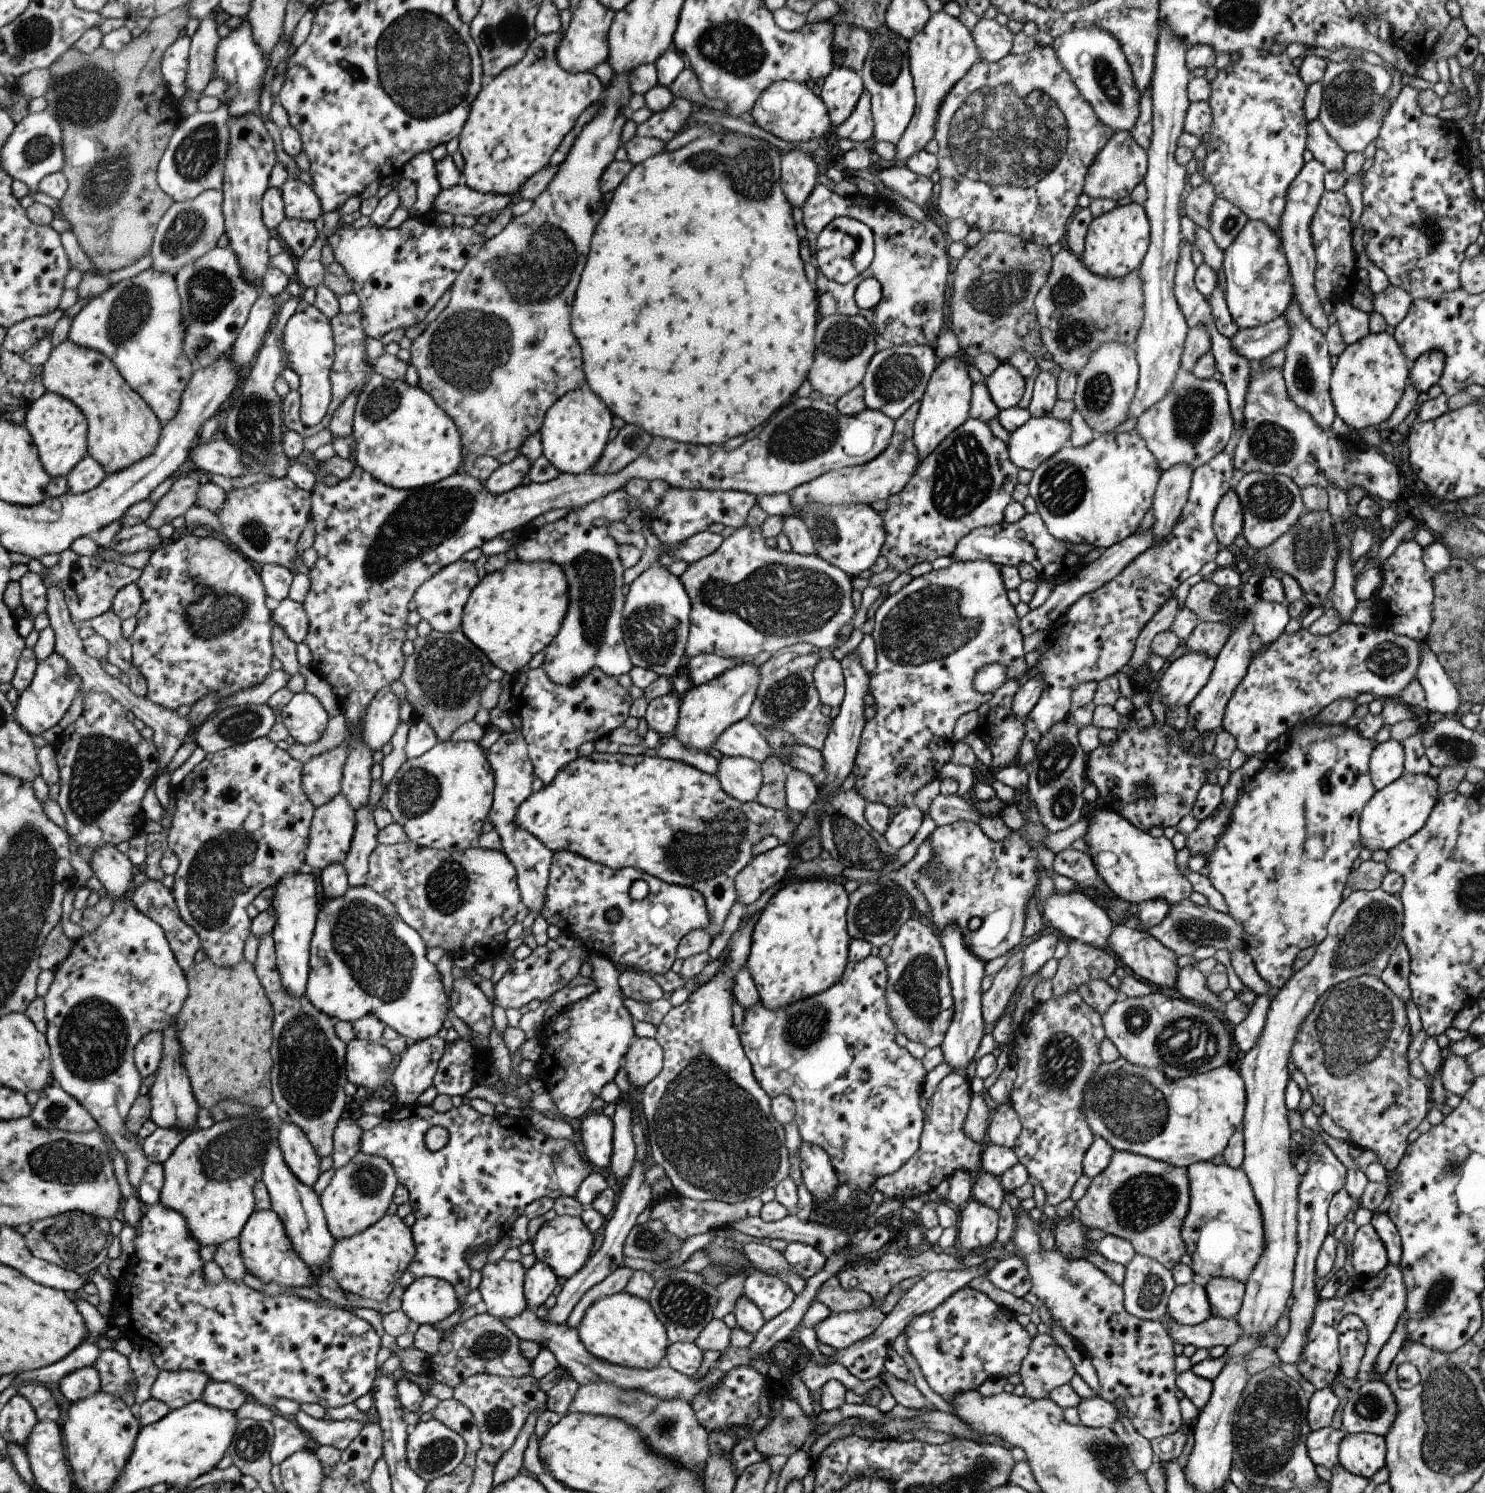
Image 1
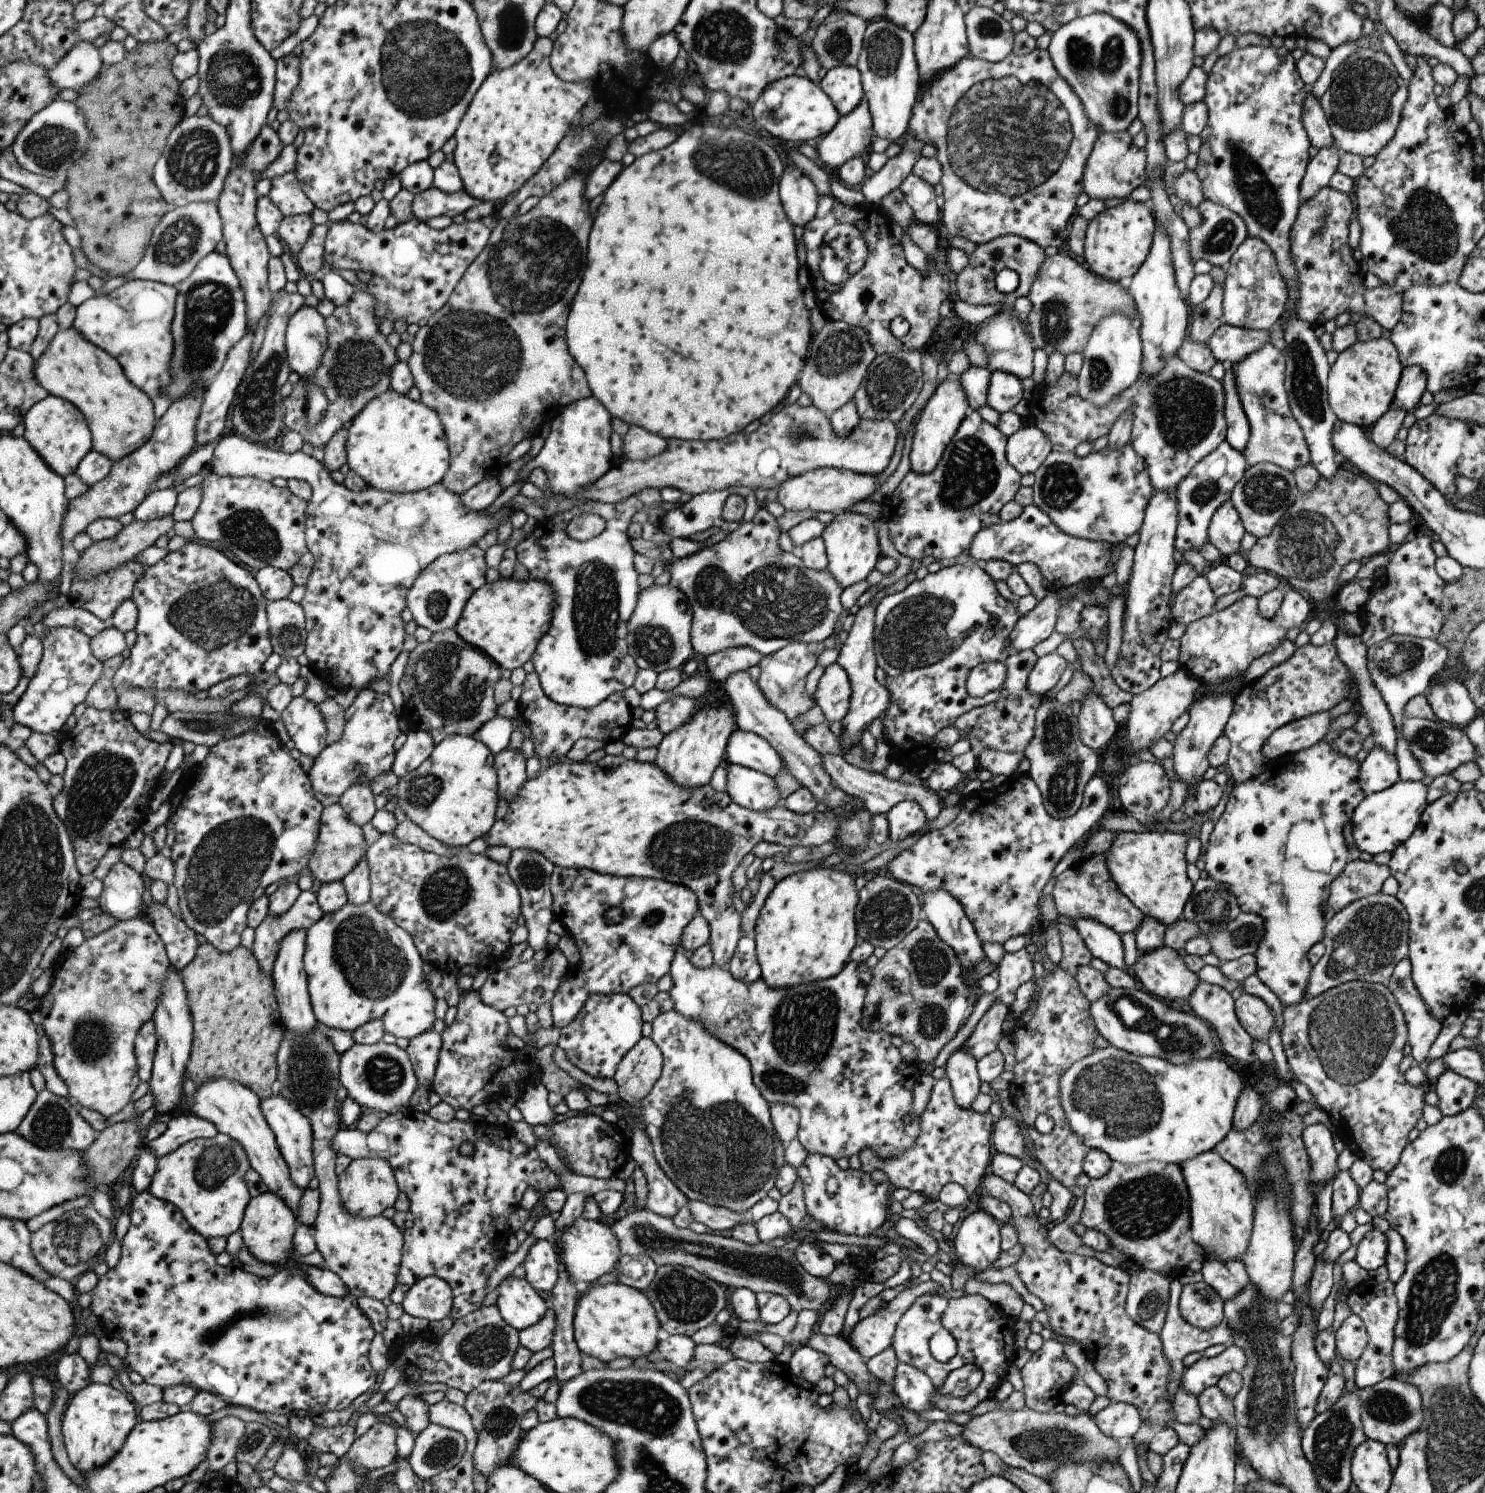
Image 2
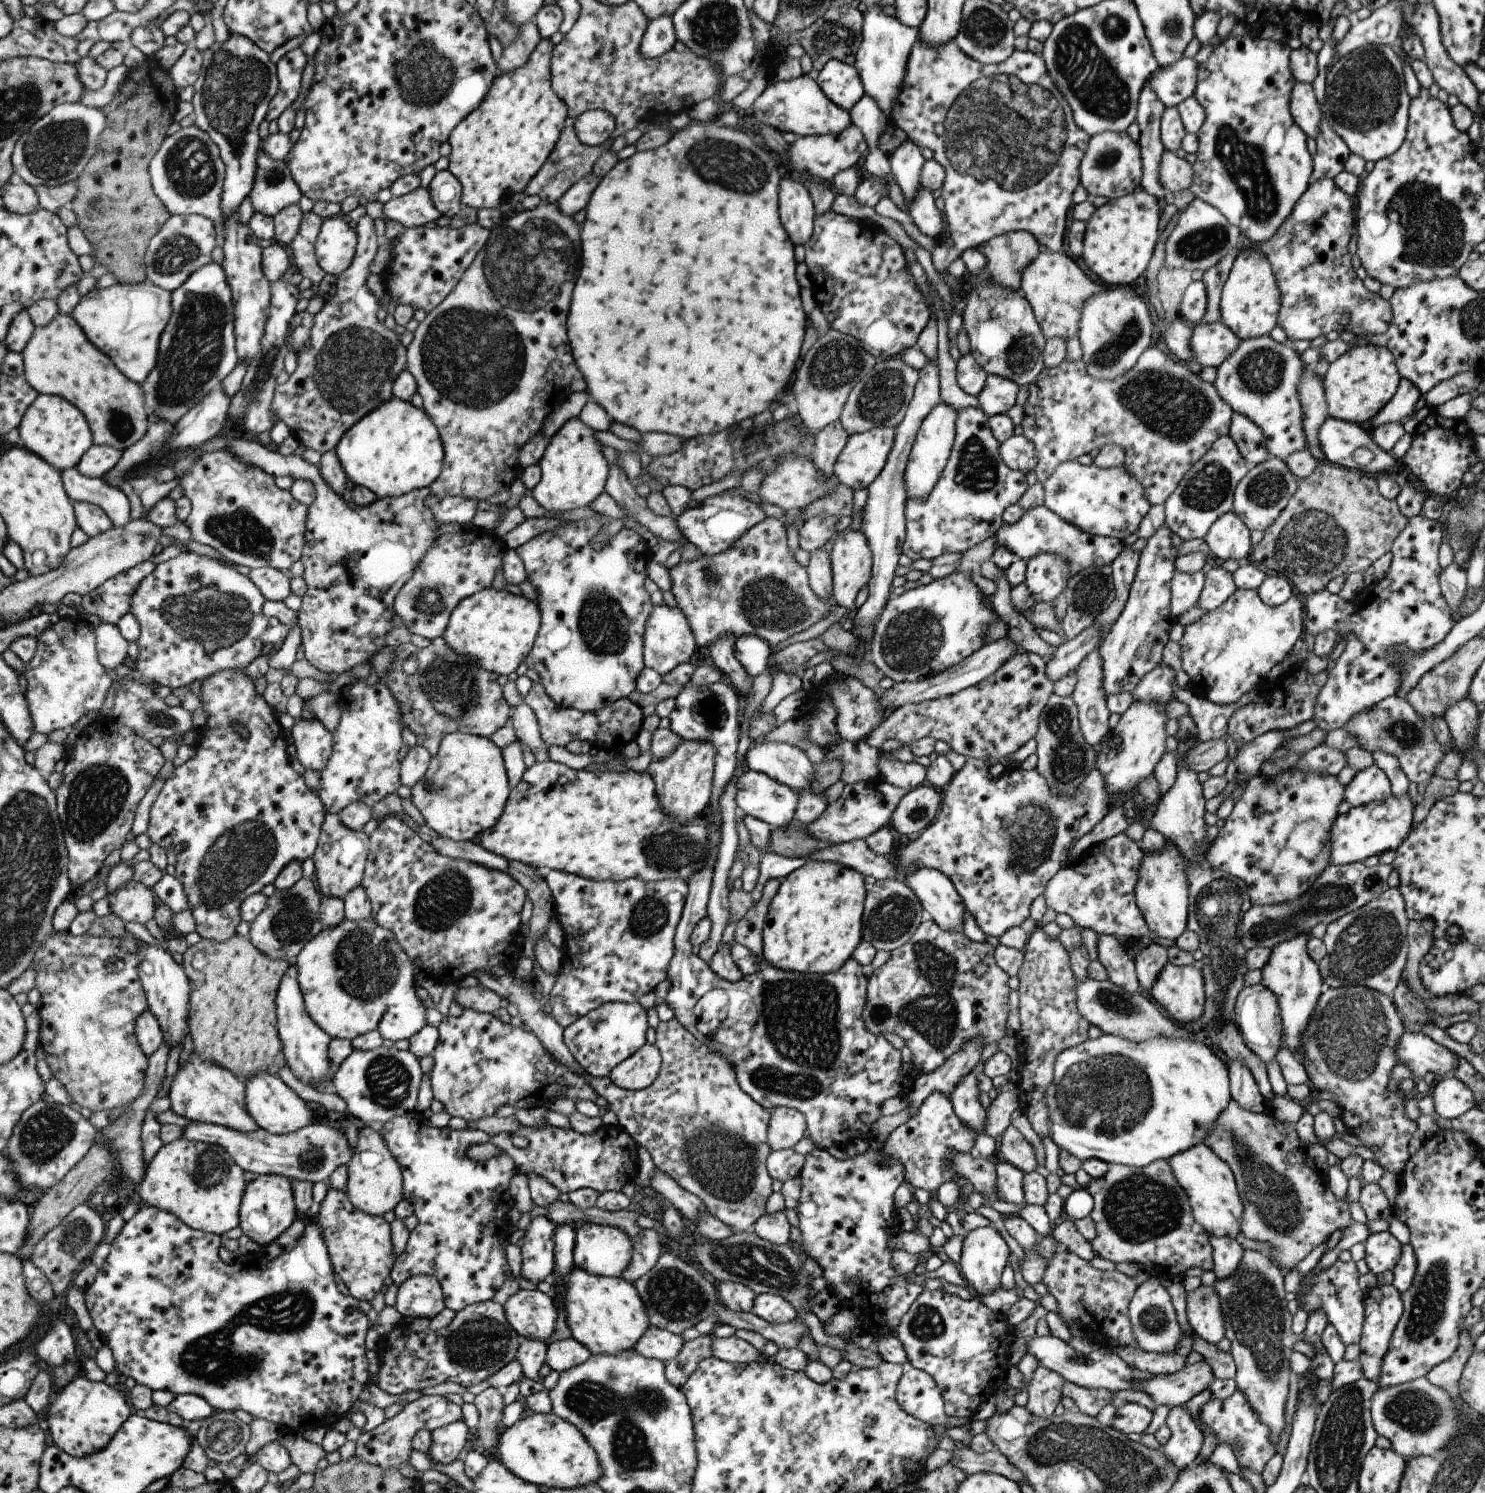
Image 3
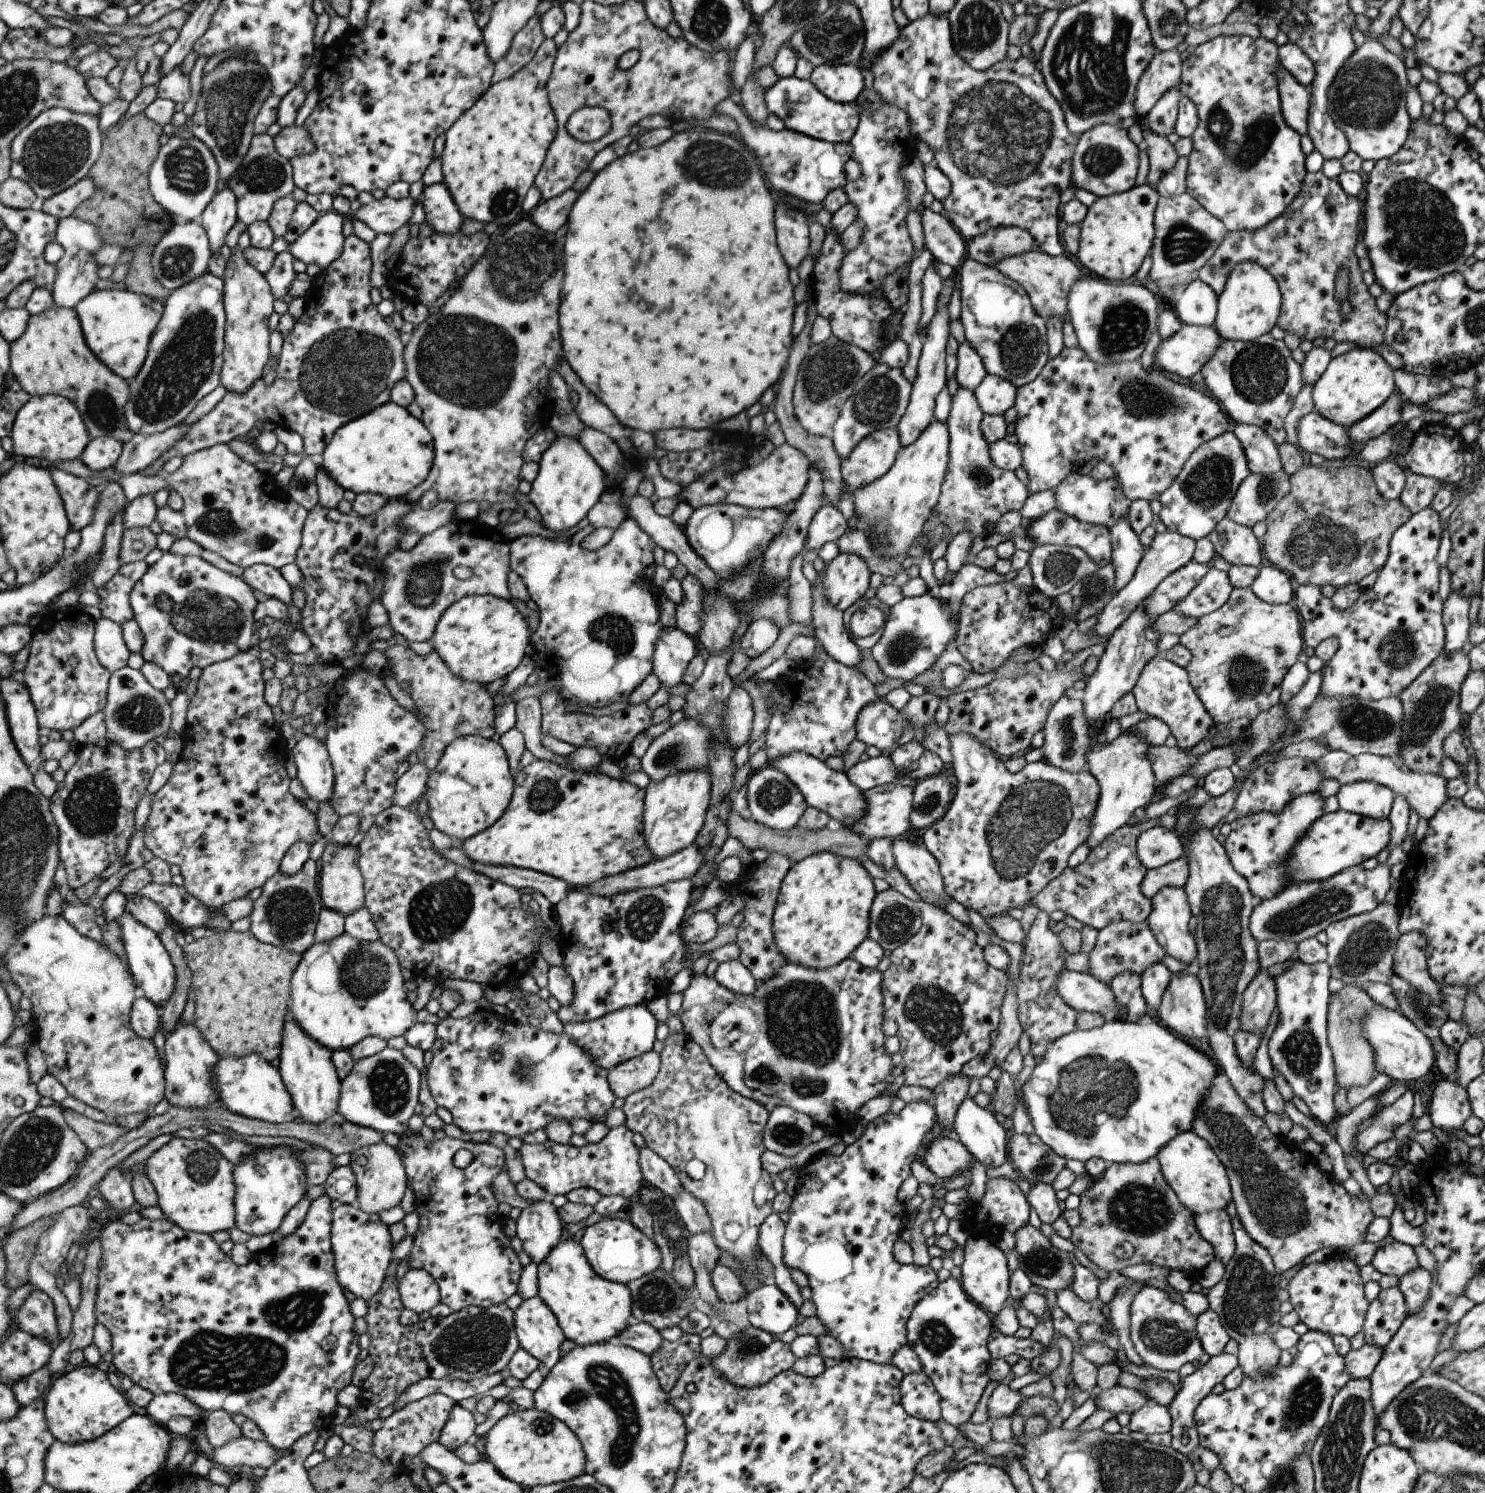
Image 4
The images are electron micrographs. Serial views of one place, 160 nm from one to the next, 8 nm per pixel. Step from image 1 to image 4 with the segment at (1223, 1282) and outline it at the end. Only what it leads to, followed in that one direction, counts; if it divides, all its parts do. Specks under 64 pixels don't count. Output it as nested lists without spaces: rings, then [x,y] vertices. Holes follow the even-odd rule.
[[[1211,1210],[1194,1216],[1197,1233],[1215,1252],[1214,1258],[1227,1265],[1235,1253],[1230,1218],[1224,1210]]]

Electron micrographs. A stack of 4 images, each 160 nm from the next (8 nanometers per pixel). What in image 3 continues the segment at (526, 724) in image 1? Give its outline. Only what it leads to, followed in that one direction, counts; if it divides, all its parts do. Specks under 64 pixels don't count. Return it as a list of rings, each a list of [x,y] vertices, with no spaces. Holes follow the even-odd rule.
[[[532,682],[527,694],[521,698],[534,712],[541,740],[547,745],[565,746],[571,740],[587,740],[597,749],[605,749],[621,754],[625,744],[635,740],[640,731],[641,708],[627,699],[618,698],[615,702],[596,711],[580,711],[571,707],[558,707],[544,691],[539,682]]]

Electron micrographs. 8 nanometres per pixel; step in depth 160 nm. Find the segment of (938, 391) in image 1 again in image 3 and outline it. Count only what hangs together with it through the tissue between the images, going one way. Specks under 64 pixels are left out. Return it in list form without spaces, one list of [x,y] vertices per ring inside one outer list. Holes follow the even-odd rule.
[[[938,402],[927,413],[927,416],[922,418],[912,442],[904,470],[906,500],[926,497],[927,494],[930,494],[935,482],[937,482],[954,443],[956,414],[957,412],[950,406],[943,402]]]

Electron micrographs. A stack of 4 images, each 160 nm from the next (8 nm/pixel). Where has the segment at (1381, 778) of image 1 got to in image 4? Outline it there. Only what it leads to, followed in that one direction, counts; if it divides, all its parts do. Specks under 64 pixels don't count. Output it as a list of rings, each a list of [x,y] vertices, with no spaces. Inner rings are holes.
[[[1371,781],[1341,785],[1334,796],[1339,809],[1373,820],[1388,818],[1393,802],[1389,788]]]

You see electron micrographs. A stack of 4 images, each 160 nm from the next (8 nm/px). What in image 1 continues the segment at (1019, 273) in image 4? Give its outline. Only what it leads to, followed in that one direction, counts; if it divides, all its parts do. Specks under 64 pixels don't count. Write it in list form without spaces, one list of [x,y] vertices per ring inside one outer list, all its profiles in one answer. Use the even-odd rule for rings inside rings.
[[[1060,249],[1052,256],[1049,274],[1045,284],[1035,295],[1034,307],[1041,344],[1051,354],[1052,361],[1061,371],[1074,373],[1076,378],[1091,353],[1103,343],[1113,341],[1133,347],[1144,315],[1141,283],[1138,270],[1131,271],[1121,278],[1102,277],[1089,272],[1080,259],[1068,249]]]

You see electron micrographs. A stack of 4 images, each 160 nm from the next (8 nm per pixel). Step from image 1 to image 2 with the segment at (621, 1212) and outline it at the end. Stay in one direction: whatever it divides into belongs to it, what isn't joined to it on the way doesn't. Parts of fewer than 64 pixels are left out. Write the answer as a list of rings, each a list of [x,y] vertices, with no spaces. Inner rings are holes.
[[[548,1307],[537,1322],[518,1331],[518,1344],[524,1346],[532,1354],[543,1350],[551,1342],[555,1325],[554,1310]]]

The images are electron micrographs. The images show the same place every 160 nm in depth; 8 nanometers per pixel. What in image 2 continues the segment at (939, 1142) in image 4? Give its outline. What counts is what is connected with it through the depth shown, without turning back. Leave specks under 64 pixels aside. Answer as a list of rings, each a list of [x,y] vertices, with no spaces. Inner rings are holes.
[[[987,1172],[982,1178],[980,1187],[982,1194],[999,1199],[1011,1209],[1012,1216],[1009,1222],[1016,1231],[1016,1243],[1022,1248],[1022,1253],[1014,1262],[1013,1267],[1025,1288],[1043,1303],[1042,1310],[1048,1318],[1047,1327],[1056,1335],[1071,1338],[1073,1343],[1081,1346],[1095,1372],[1103,1378],[1107,1388],[1106,1397],[1111,1403],[1133,1405],[1138,1410],[1141,1422],[1147,1426],[1169,1427],[1169,1423],[1175,1420],[1172,1400],[1168,1397],[1167,1390],[1170,1381],[1170,1362],[1162,1353],[1162,1344],[1158,1334],[1150,1333],[1147,1329],[1135,1324],[1125,1314],[1124,1302],[1130,1271],[1106,1265],[1095,1258],[1058,1251],[1047,1240],[1048,1223],[1041,1221],[1034,1213],[1035,1200],[1017,1190],[1011,1182]]]

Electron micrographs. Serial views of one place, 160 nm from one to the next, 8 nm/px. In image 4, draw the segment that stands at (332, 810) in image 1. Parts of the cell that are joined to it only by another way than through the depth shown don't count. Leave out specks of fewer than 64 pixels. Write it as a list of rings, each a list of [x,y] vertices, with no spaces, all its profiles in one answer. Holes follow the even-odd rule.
[[[328,836],[323,856],[320,858],[318,885],[325,907],[342,912],[345,916],[357,913],[366,906],[366,879],[358,863],[358,846],[340,845]]]

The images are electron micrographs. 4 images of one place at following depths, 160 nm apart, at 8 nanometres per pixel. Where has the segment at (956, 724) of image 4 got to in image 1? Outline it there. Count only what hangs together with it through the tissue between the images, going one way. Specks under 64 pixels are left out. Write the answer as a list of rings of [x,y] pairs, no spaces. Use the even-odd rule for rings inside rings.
[[[1007,679],[997,690],[994,690],[991,699],[982,704],[976,711],[978,721],[973,734],[982,740],[991,755],[990,767],[992,770],[1007,766],[1015,760],[1017,749],[1024,735],[1024,719],[1015,718],[1011,712],[1011,701],[1018,691],[1018,683],[1015,679]]]

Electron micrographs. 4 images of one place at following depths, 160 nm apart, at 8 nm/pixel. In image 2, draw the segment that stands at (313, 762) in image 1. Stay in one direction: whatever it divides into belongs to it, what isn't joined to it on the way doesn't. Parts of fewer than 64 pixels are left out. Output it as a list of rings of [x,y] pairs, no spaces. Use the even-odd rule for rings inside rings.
[[[363,689],[357,694],[351,706],[346,709],[346,727],[339,742],[330,744],[316,759],[309,770],[314,793],[330,807],[340,802],[343,793],[359,781],[369,783],[382,772],[393,770],[395,740],[401,734],[400,716],[395,712],[393,700],[388,693]]]

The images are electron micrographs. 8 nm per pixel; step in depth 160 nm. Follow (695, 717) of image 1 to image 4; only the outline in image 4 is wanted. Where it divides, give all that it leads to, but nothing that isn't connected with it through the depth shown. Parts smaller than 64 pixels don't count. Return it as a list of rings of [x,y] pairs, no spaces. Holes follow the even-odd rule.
[[[677,772],[663,778],[661,782],[649,782],[644,791],[641,834],[647,844],[647,850],[651,852],[651,861],[663,860],[693,844],[699,830],[703,828],[705,814],[709,808],[710,782],[707,780],[707,772]]]

